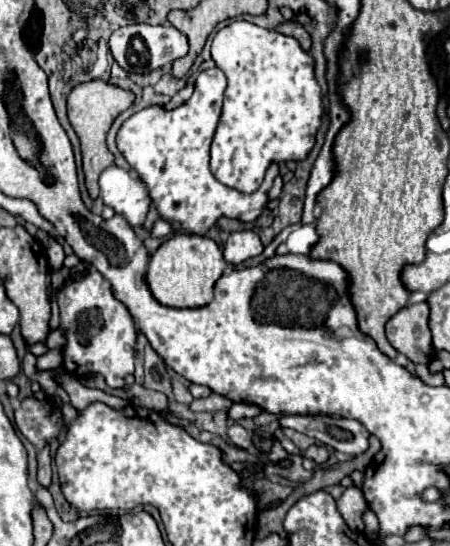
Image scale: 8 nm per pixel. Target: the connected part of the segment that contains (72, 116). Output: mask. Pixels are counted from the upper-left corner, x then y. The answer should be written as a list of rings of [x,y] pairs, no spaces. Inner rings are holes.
[[[101,79],[75,85],[73,91],[67,97],[67,115],[69,115],[69,121],[71,121],[75,133],[77,133],[79,141],[81,141],[85,185],[87,185],[87,191],[89,191],[91,199],[97,199],[97,195],[99,195],[97,179],[99,179],[101,171],[107,169],[109,165],[113,165],[113,155],[105,145],[107,131],[109,131],[111,123],[115,121],[115,117],[133,105],[133,99],[135,99],[135,95],[131,91],[125,91],[125,89],[117,87],[117,85],[101,81]]]

